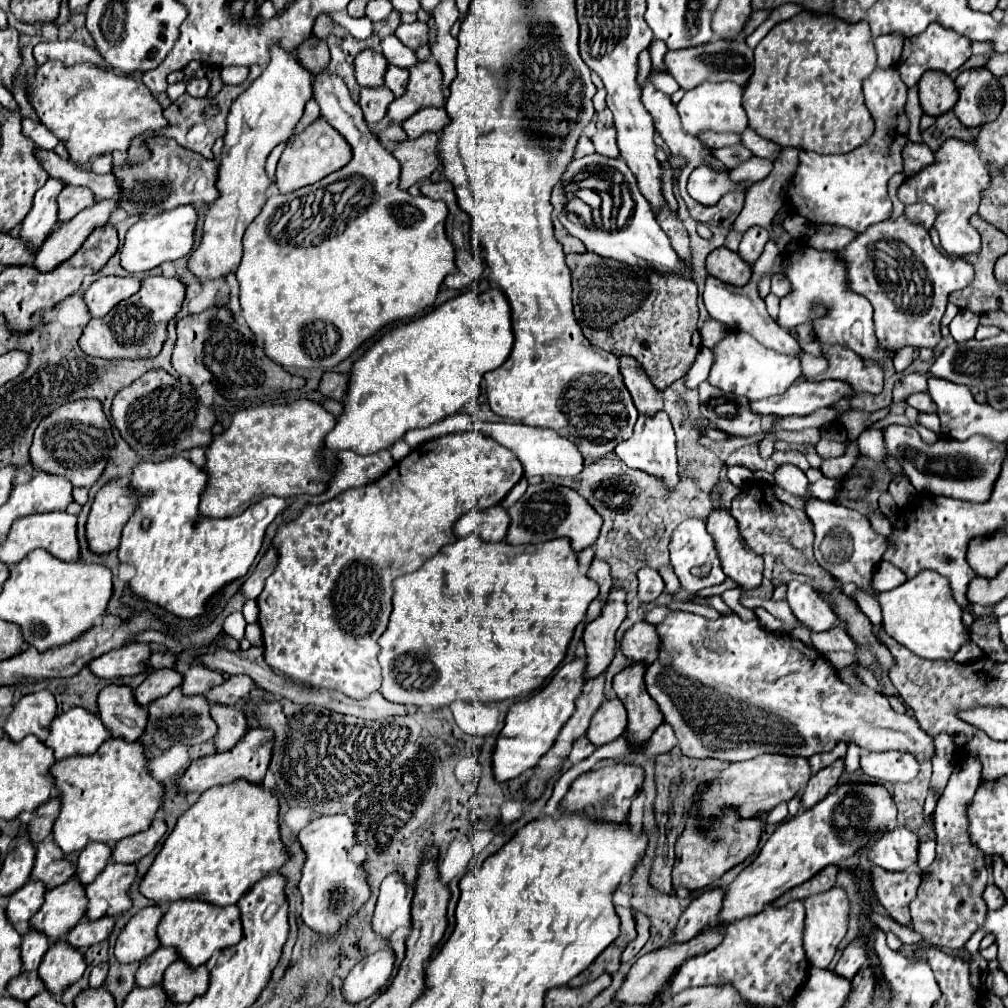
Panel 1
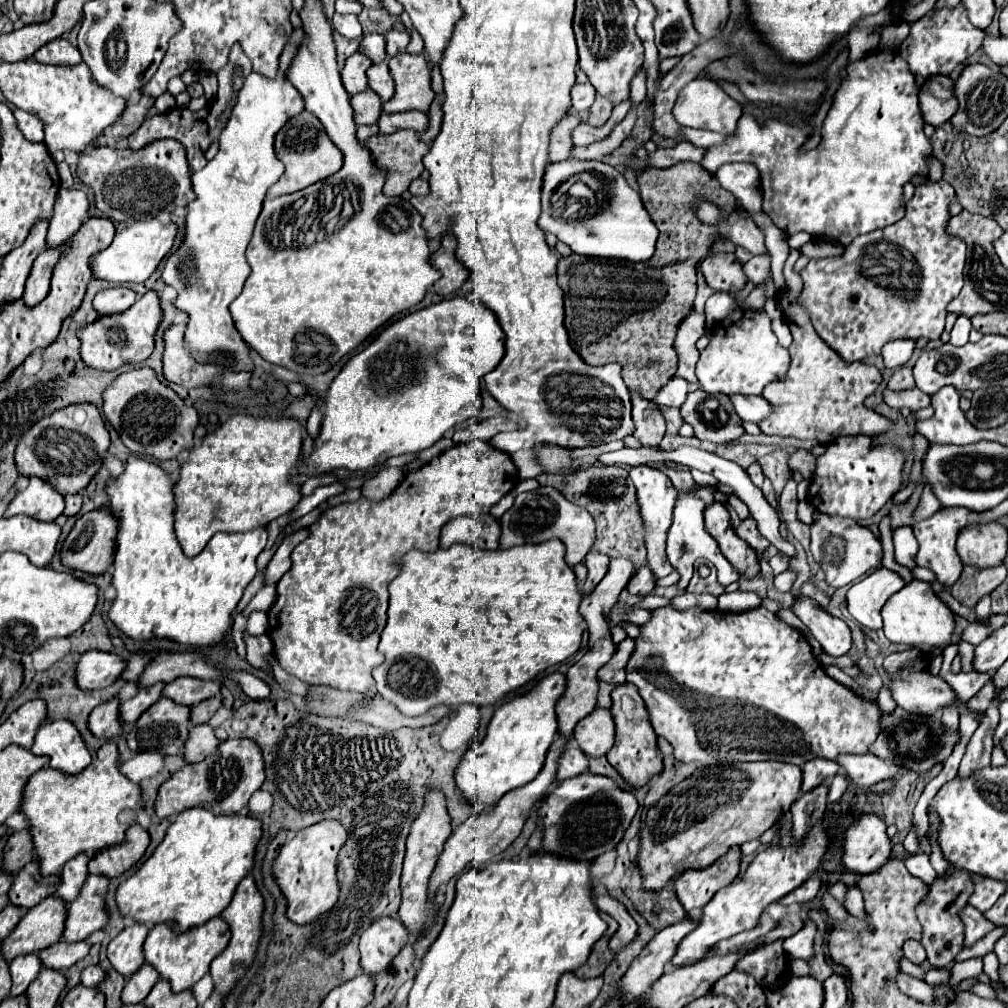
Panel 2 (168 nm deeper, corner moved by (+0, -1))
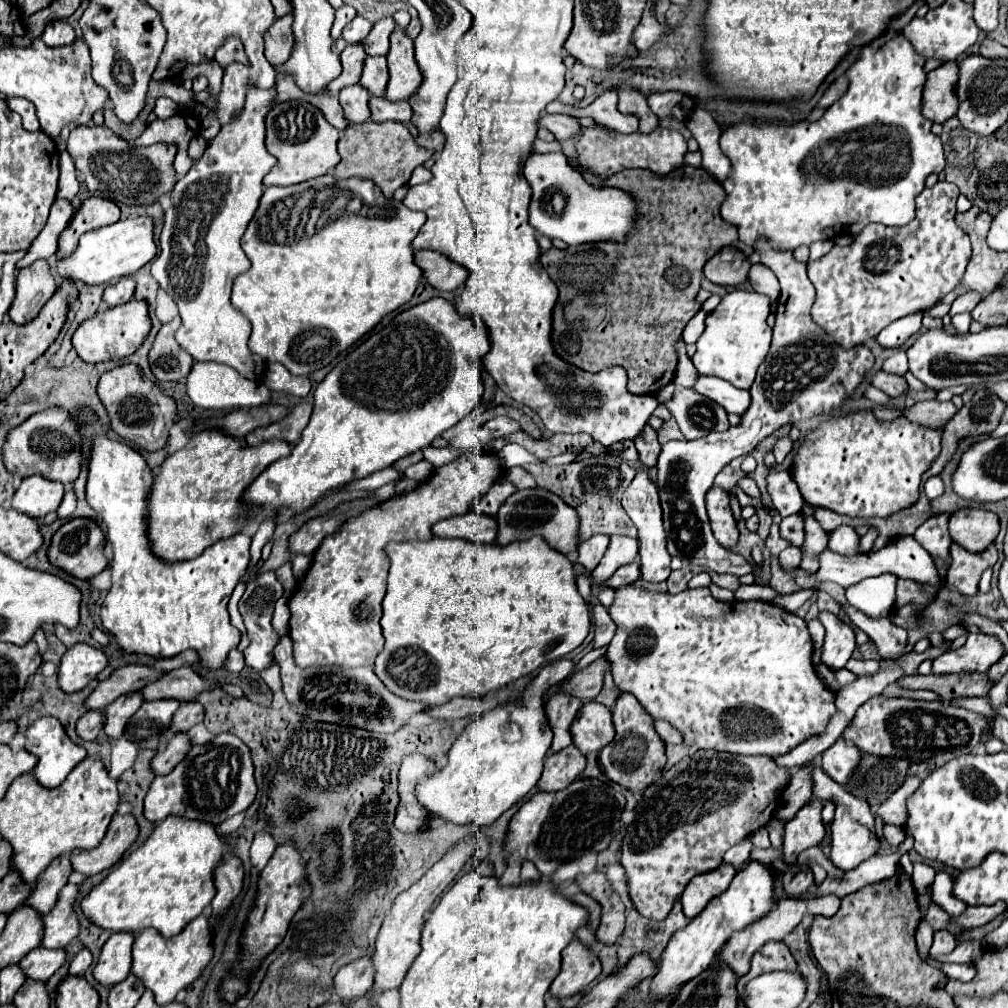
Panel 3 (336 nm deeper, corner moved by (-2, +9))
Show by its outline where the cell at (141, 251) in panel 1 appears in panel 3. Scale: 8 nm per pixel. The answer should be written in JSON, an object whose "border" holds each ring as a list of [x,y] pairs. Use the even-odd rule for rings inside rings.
{"border":[[[127,217],[125,221],[117,221],[107,227],[99,227],[81,235],[77,249],[63,259],[55,261],[57,277],[61,281],[83,281],[85,285],[101,285],[113,279],[121,279],[139,271],[145,263],[149,263],[157,253],[153,243],[153,223],[149,217]]]}

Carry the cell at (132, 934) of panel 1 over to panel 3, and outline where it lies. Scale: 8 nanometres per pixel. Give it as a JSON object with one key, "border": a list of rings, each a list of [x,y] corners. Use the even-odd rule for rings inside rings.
{"border":[[[113,933],[101,949],[99,961],[93,969],[93,977],[105,985],[113,987],[127,979],[131,969],[131,945],[135,935],[131,933]]]}

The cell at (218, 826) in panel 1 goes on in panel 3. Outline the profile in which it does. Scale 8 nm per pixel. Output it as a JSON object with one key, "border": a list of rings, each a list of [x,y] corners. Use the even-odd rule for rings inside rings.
{"border":[[[167,817],[161,825],[155,827],[155,831],[149,835],[149,839],[135,849],[127,859],[121,861],[99,885],[95,885],[83,899],[81,899],[81,911],[83,915],[97,927],[113,931],[113,933],[139,933],[141,929],[153,927],[157,929],[165,939],[177,935],[183,931],[183,927],[193,921],[197,915],[203,913],[203,907],[211,903],[215,897],[215,885],[213,885],[213,869],[227,853],[227,843],[221,835],[215,833],[211,823],[181,819],[181,817]]]}

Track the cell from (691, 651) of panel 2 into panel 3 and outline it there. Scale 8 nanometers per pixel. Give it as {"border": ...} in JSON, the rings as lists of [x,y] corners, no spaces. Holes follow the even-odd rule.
{"border":[[[627,585],[615,591],[615,601],[613,605],[607,609],[613,623],[617,625],[615,637],[611,641],[611,645],[607,647],[607,661],[611,663],[611,675],[613,681],[617,685],[619,691],[623,693],[631,693],[637,697],[637,701],[643,705],[643,709],[653,717],[653,719],[663,719],[669,721],[673,727],[679,729],[679,733],[683,735],[683,743],[689,745],[693,743],[699,749],[715,749],[715,751],[727,751],[727,753],[741,753],[741,755],[769,755],[769,757],[777,757],[783,755],[787,751],[791,751],[795,745],[799,745],[801,741],[805,741],[811,735],[823,733],[827,721],[835,715],[835,693],[829,691],[821,679],[817,677],[811,657],[809,657],[809,629],[807,623],[793,615],[787,613],[781,607],[775,607],[771,603],[763,603],[763,601],[733,601],[733,603],[723,603],[713,599],[713,595],[709,593],[707,587],[699,587],[699,589],[687,589],[683,593],[671,595],[671,593],[655,593],[655,591],[647,591],[641,589],[637,585]]]}

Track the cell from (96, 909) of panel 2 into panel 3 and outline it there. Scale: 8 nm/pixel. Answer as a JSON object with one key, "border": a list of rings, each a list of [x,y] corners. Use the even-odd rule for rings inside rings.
{"border":[[[65,885],[59,891],[59,899],[55,907],[43,917],[43,941],[45,949],[63,949],[73,941],[79,933],[79,921],[73,911],[73,899],[79,891],[79,885]]]}

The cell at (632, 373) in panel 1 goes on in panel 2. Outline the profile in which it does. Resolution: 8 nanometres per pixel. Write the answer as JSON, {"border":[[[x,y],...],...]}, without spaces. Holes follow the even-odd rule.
{"border":[[[631,393],[633,403],[633,421],[635,421],[635,437],[643,443],[643,447],[659,447],[665,435],[665,417],[653,401],[645,401]]]}

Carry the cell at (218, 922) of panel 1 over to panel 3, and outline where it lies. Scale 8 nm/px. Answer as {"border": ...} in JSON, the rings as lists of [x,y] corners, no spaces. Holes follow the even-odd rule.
{"border":[[[207,915],[195,917],[179,935],[171,939],[163,939],[155,929],[141,931],[139,937],[135,937],[133,943],[133,963],[131,963],[131,975],[135,975],[145,989],[153,991],[155,1003],[167,1005],[175,1001],[177,993],[185,987],[189,987],[205,969],[205,965],[213,957],[213,945],[211,945],[211,925],[207,921]]]}

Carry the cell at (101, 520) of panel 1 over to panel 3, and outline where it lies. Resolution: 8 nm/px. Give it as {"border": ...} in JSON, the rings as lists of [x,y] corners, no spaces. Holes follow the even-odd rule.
{"border":[[[71,519],[55,531],[47,557],[49,557],[51,565],[63,569],[67,575],[87,581],[107,567],[103,547],[105,547],[105,533],[97,523],[93,523],[91,519]]]}

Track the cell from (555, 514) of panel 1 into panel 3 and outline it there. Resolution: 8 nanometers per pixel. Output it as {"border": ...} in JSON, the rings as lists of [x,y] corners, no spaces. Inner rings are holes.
{"border":[[[523,489],[511,495],[503,507],[497,511],[497,545],[507,545],[521,539],[531,537],[543,537],[555,551],[561,551],[563,555],[569,555],[577,547],[577,529],[579,529],[579,517],[573,507],[567,507],[563,499],[557,495],[545,491],[545,489]]]}

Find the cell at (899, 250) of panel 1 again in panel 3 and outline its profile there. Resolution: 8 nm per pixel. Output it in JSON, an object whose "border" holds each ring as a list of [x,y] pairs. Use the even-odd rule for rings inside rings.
{"border":[[[937,181],[933,187],[923,189],[917,195],[917,215],[911,223],[903,227],[885,227],[871,223],[855,237],[851,245],[835,245],[825,257],[809,261],[807,273],[817,291],[815,303],[811,307],[813,321],[819,323],[841,347],[851,349],[853,345],[861,345],[867,339],[877,337],[883,327],[905,315],[929,313],[933,317],[943,317],[948,314],[951,305],[941,303],[939,299],[961,283],[971,257],[971,241],[955,225],[957,195],[959,189],[953,183]]]}

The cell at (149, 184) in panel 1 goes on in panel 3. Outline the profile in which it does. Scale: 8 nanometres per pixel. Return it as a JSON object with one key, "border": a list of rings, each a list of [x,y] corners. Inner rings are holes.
{"border":[[[75,127],[67,139],[67,151],[75,167],[83,171],[89,191],[97,191],[117,205],[151,205],[175,185],[175,147],[157,143],[151,147],[129,147],[127,141],[117,137],[109,127]]]}

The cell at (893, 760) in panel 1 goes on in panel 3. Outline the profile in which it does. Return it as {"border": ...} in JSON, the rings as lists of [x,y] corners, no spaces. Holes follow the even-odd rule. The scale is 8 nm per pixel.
{"border":[[[839,739],[823,753],[821,767],[823,771],[827,771],[831,779],[845,785],[853,769],[859,765],[859,761],[861,761],[861,751],[855,745],[847,743],[845,739]]]}

